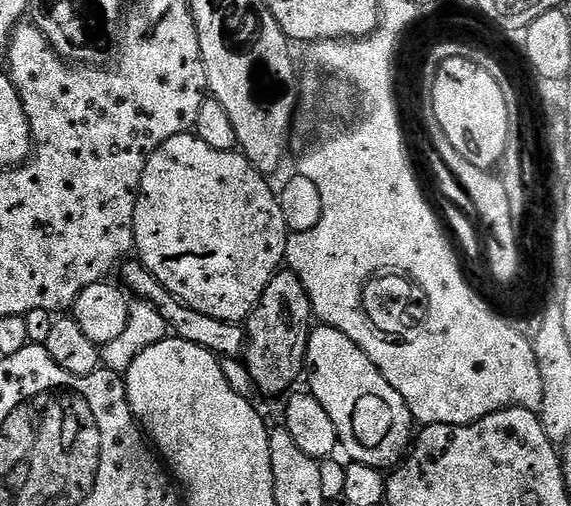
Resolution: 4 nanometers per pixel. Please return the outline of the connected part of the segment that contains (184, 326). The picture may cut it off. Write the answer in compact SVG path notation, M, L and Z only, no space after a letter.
M129 258L120 265L119 273L125 281L124 287L138 300L146 300L151 306L163 314L170 333L178 340L195 342L195 346L203 346L203 350L213 353L218 358L240 357L245 350L245 329L235 322L223 322L219 318L207 318L207 314L199 314L199 310L191 310L179 298L175 298L161 283L142 266L140 260Z

